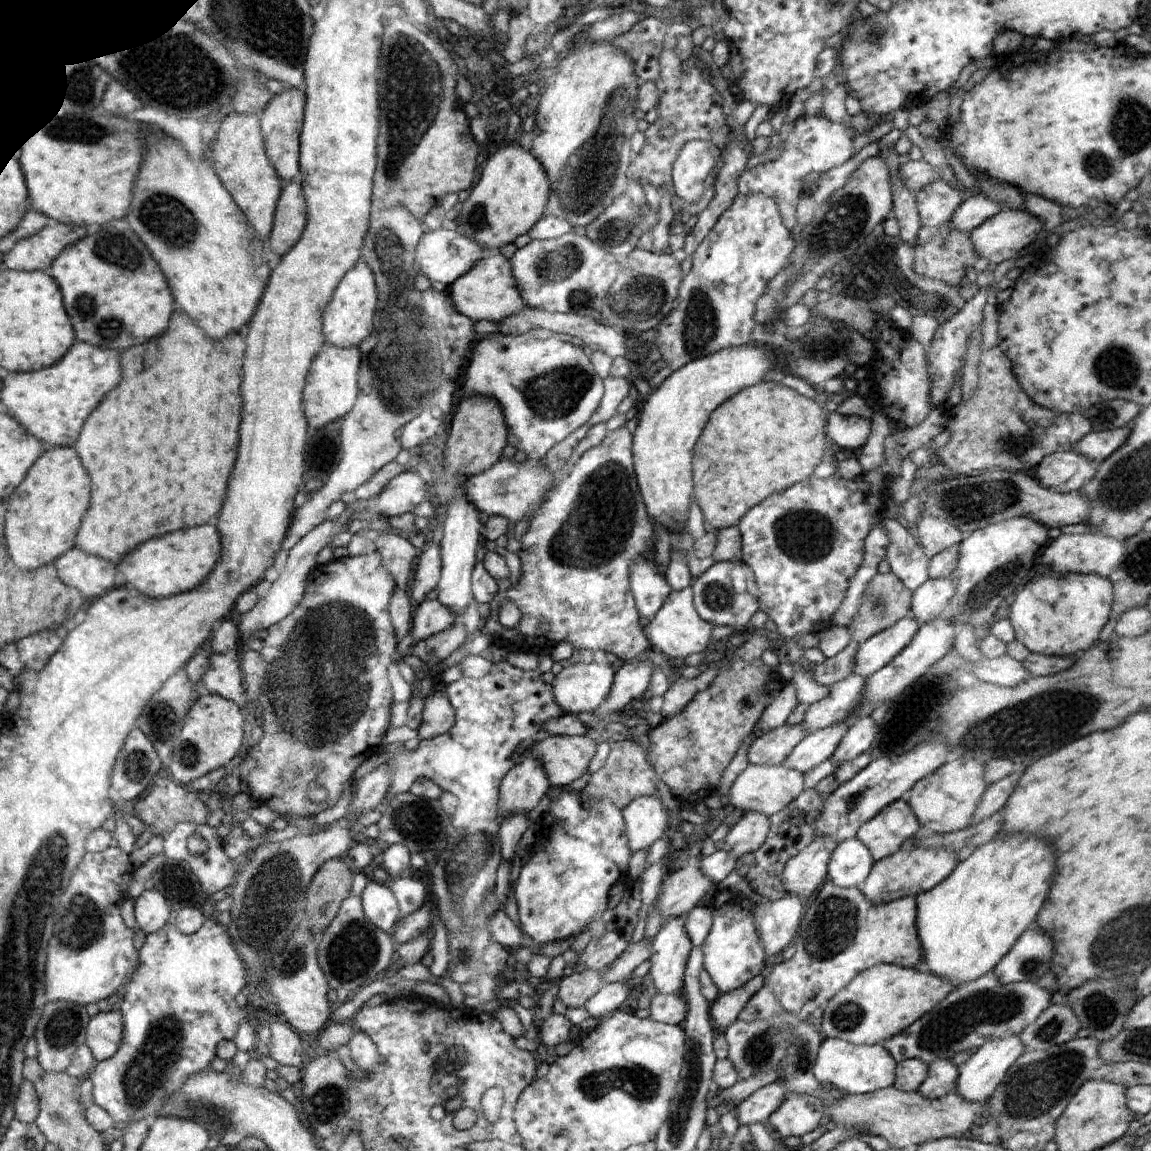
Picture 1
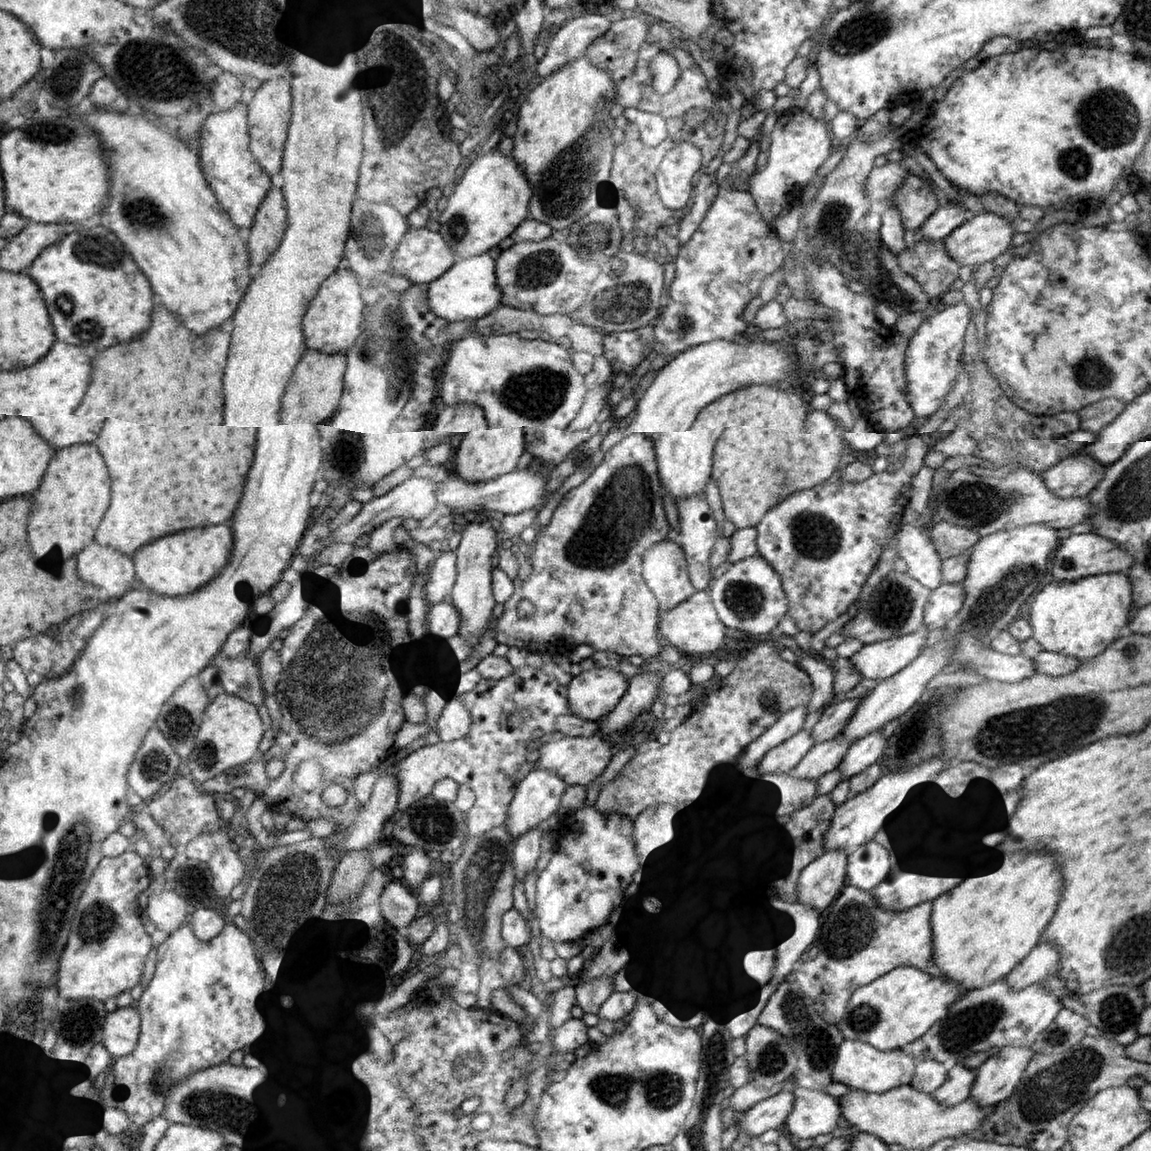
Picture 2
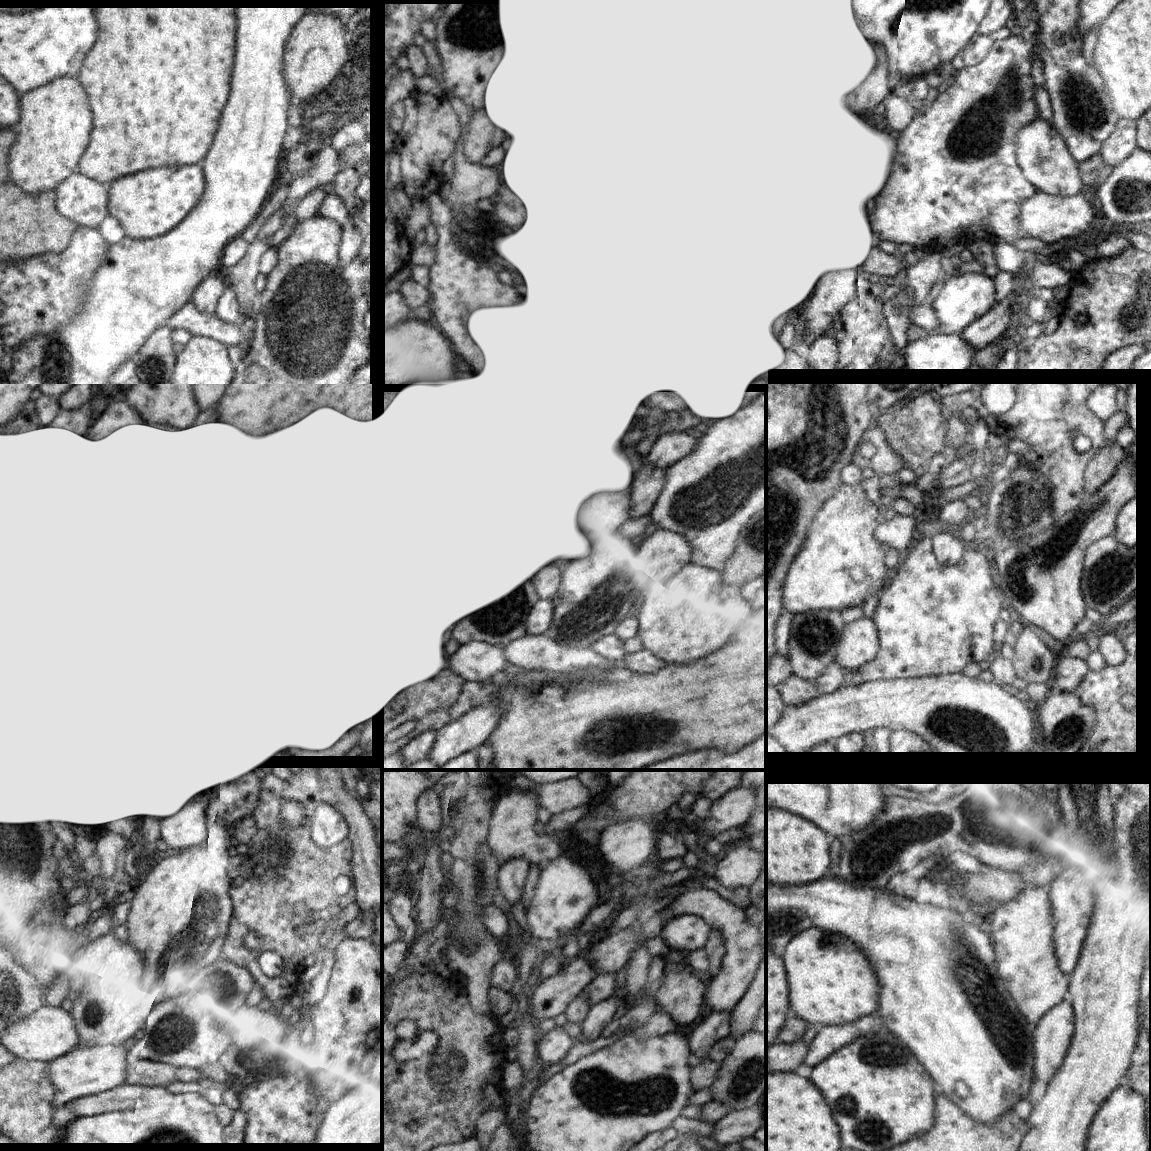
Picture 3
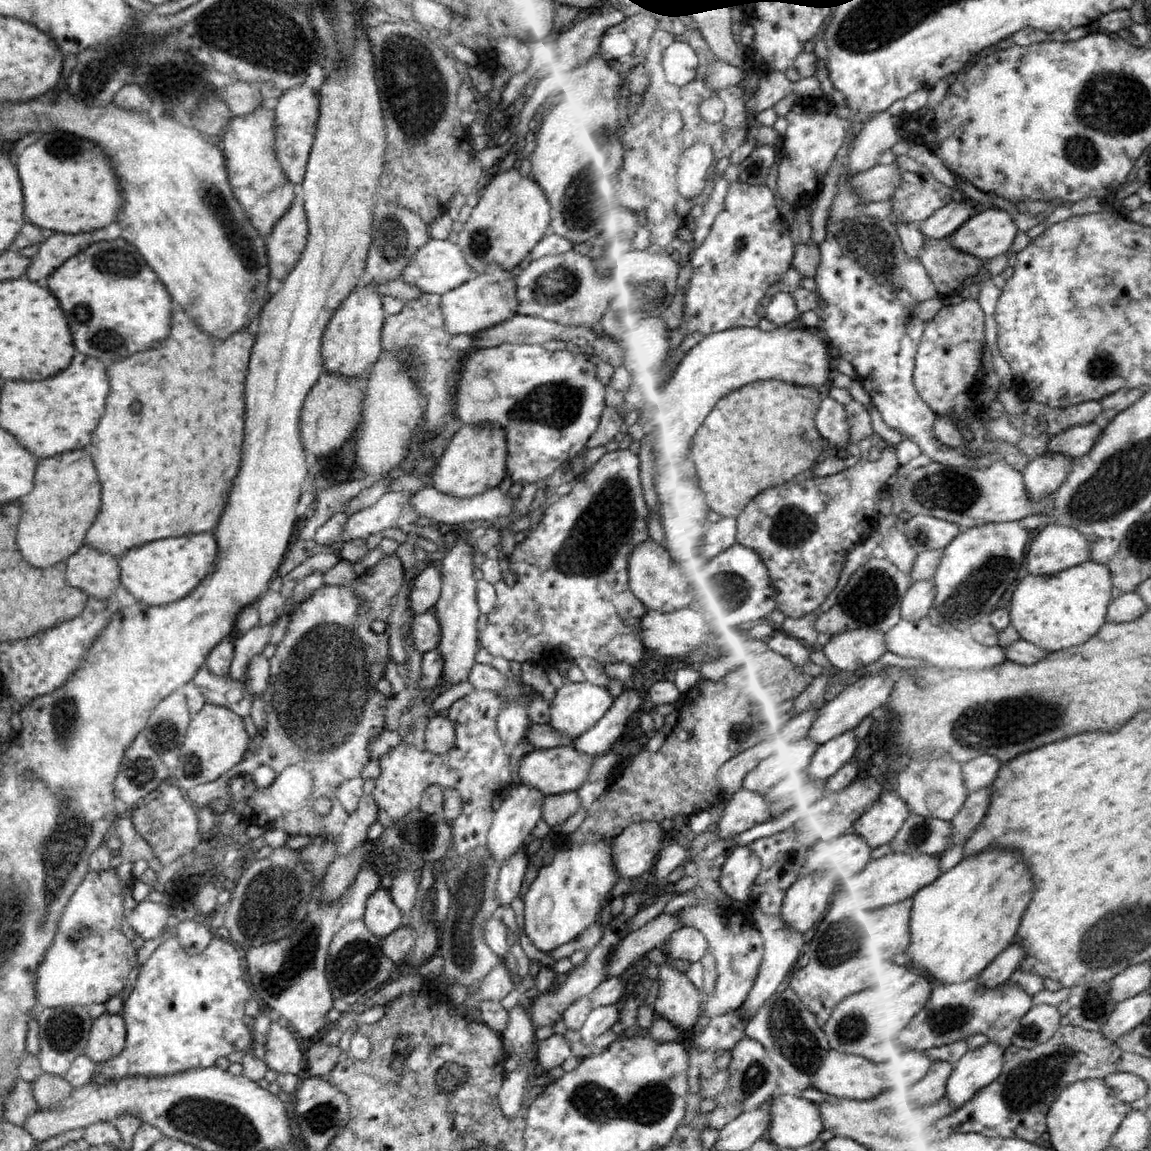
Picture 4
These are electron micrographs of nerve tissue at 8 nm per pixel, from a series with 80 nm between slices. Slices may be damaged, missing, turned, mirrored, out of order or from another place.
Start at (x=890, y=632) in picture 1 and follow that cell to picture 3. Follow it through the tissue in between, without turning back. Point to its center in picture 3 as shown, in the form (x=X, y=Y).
(x=474, y=661)

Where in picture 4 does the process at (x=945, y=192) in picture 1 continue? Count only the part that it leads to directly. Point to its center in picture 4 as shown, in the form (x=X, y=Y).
(x=919, y=194)

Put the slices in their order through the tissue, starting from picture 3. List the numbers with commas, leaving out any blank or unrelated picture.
3, 4, 2, 1

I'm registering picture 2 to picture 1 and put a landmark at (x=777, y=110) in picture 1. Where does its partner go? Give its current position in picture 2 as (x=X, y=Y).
(x=759, y=110)

